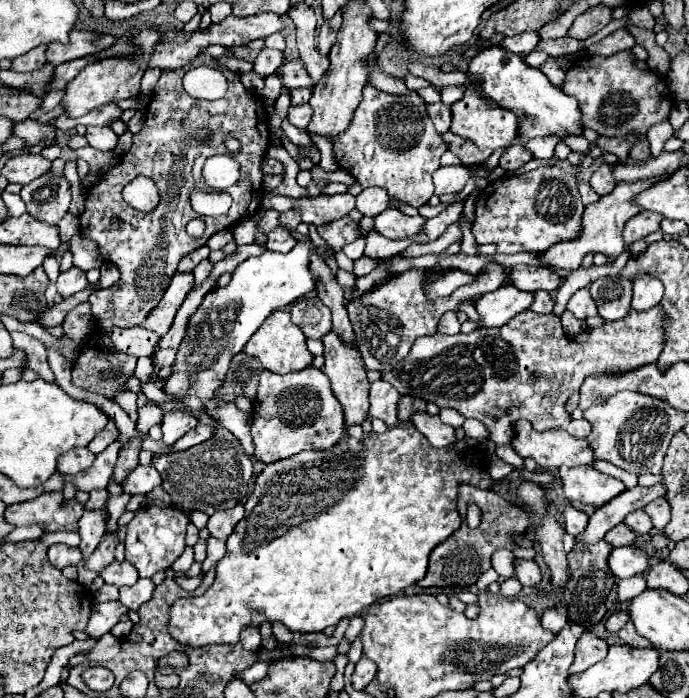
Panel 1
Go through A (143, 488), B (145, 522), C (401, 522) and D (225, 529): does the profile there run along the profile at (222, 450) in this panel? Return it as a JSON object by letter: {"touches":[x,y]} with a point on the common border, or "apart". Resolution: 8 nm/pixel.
{"A":{"touches":[158,473]},"B":{"touches":[179,509]},"C":{"touches":[251,491]},"D":{"touches":[227,509]}}

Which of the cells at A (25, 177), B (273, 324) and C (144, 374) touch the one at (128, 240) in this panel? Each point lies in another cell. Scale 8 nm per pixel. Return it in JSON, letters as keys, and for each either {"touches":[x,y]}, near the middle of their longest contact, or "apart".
{"A":"apart","B":"apart","C":{"touches":[135,366]}}

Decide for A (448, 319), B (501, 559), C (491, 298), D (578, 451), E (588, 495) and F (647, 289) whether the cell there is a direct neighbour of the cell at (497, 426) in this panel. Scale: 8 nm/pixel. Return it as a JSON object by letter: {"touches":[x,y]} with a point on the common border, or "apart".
{"A":{"touches":[448,335]},"B":"apart","C":{"touches":[495,326]},"D":{"touches":[533,426]},"E":"apart","F":{"touches":[645,309]}}

